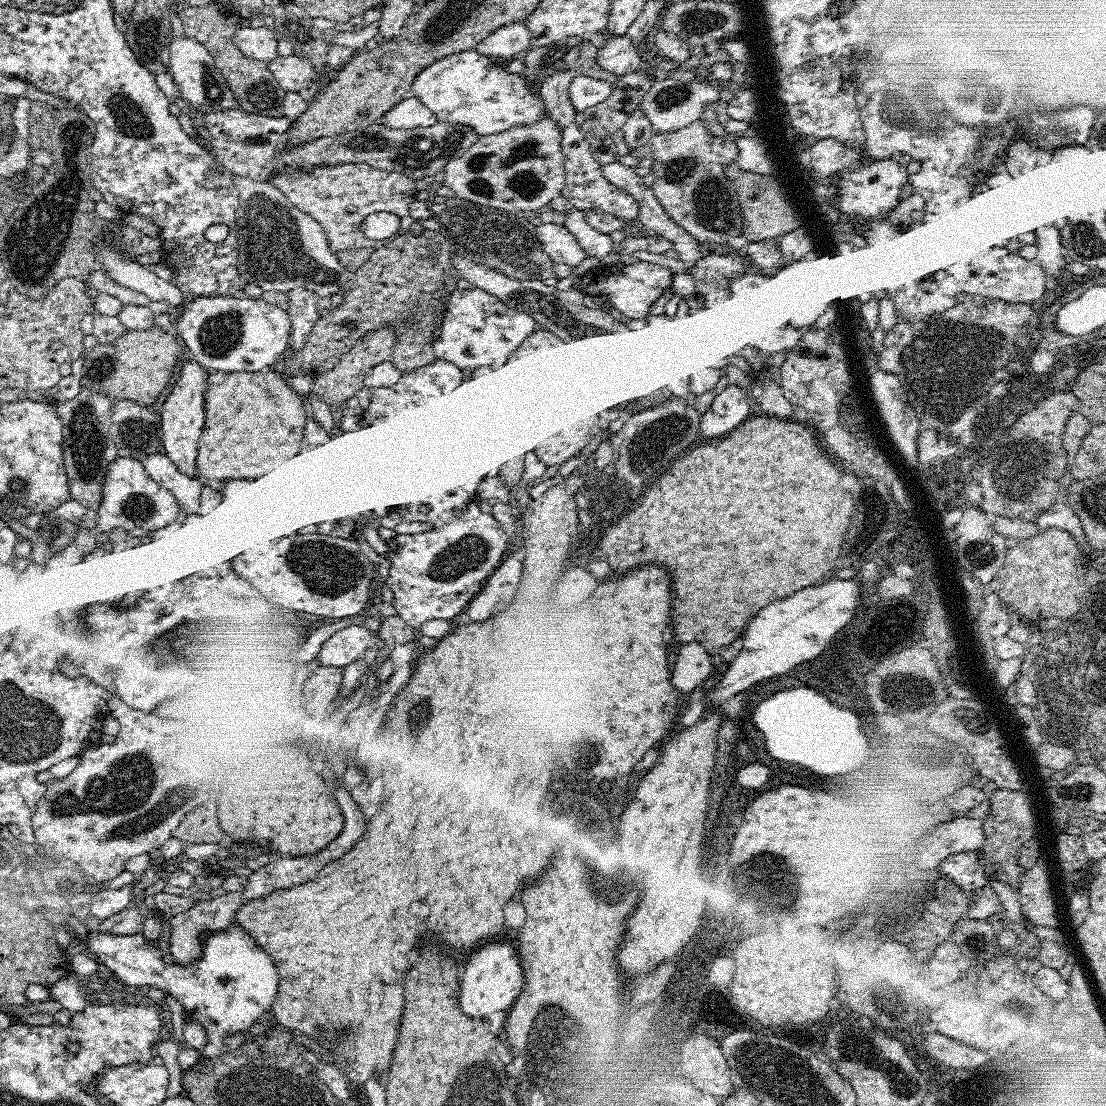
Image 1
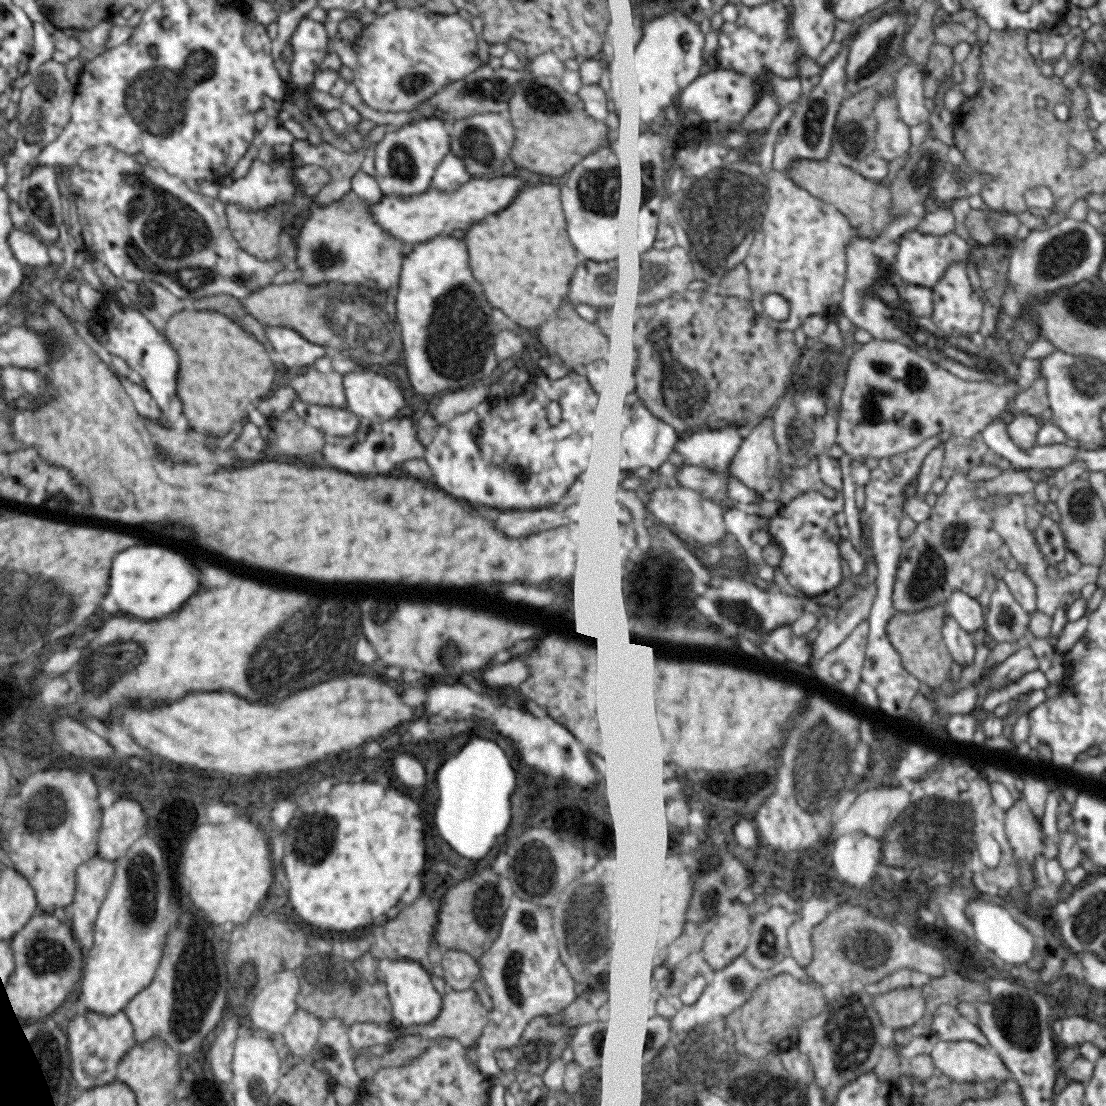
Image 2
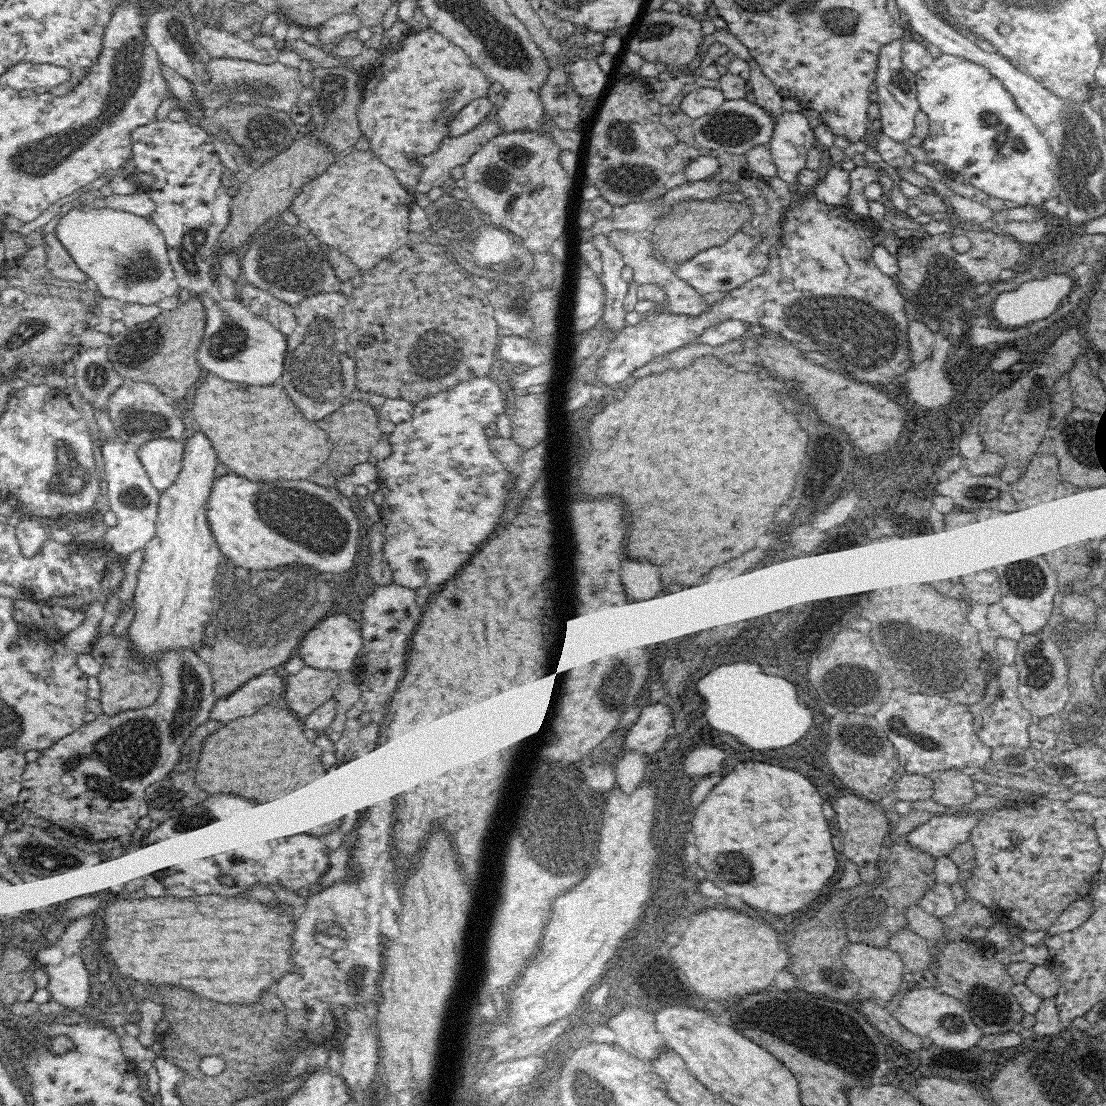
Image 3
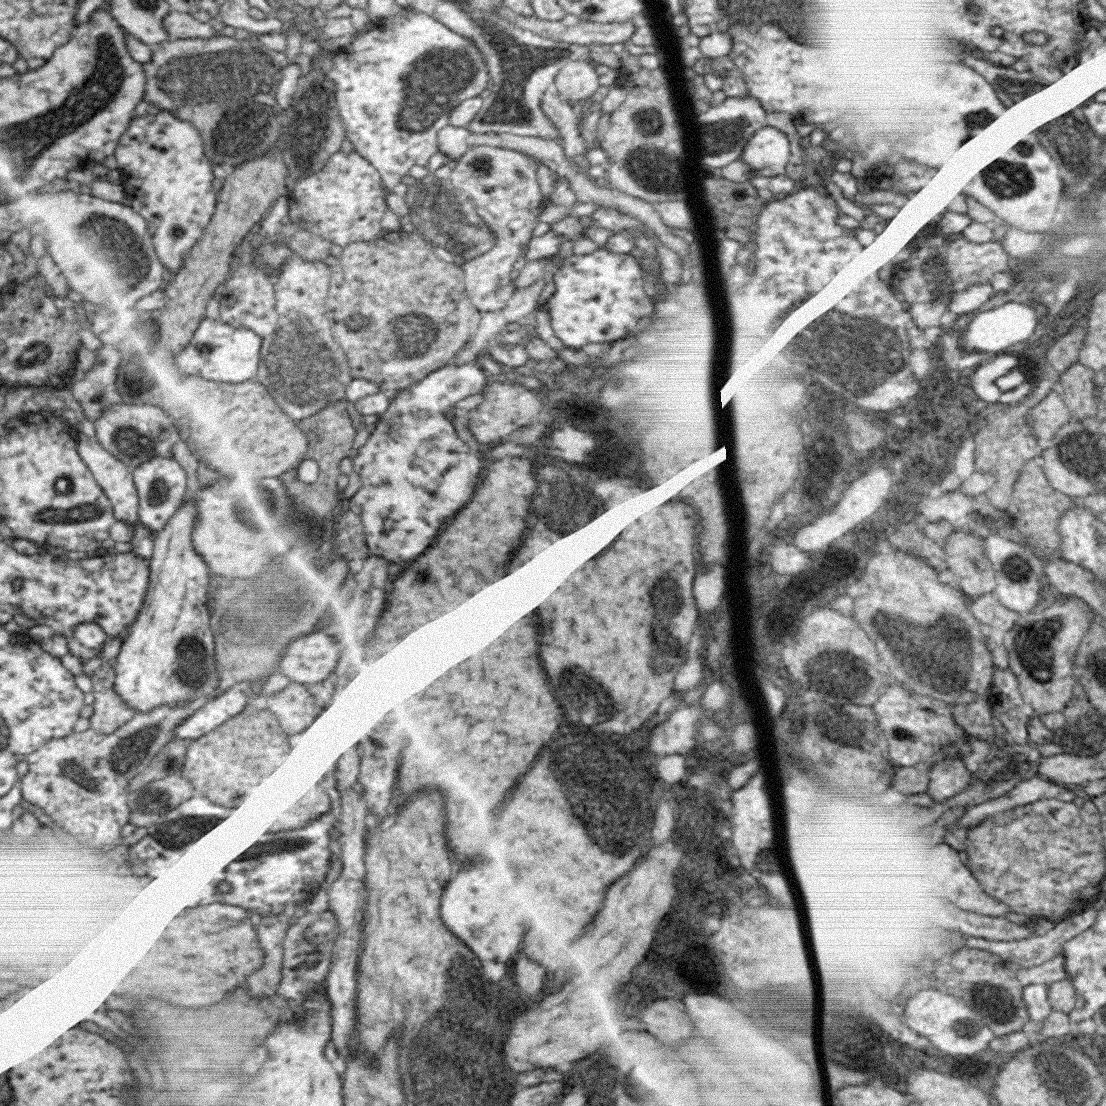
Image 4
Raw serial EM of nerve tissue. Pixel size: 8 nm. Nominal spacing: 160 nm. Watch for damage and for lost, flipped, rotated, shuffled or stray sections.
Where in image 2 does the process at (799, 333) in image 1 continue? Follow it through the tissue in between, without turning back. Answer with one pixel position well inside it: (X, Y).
(839, 674)

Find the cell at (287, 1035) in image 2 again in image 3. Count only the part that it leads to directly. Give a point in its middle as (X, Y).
(916, 953)

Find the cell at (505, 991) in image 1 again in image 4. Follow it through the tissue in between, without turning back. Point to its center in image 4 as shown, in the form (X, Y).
(489, 906)

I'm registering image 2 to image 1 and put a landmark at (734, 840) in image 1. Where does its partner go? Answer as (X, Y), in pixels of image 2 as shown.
(337, 795)

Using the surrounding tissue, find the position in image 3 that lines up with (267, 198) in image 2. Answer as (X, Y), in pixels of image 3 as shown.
(128, 653)

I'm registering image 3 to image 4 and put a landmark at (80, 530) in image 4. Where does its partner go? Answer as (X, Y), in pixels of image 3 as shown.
(75, 505)

